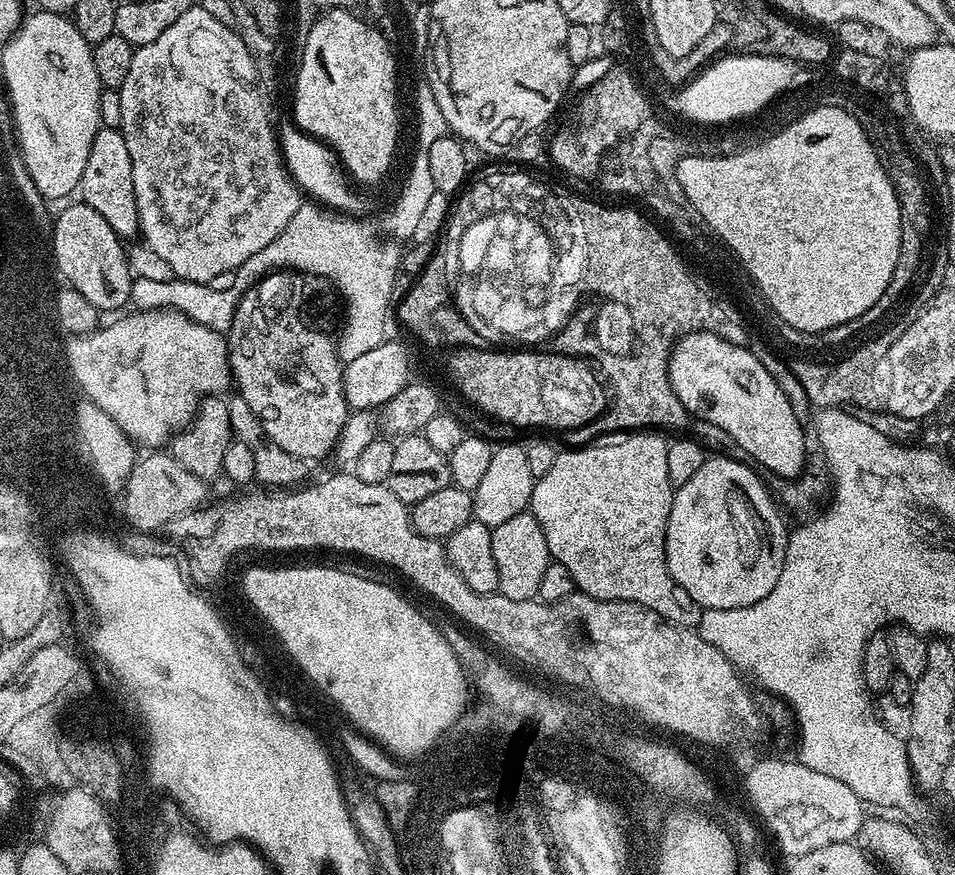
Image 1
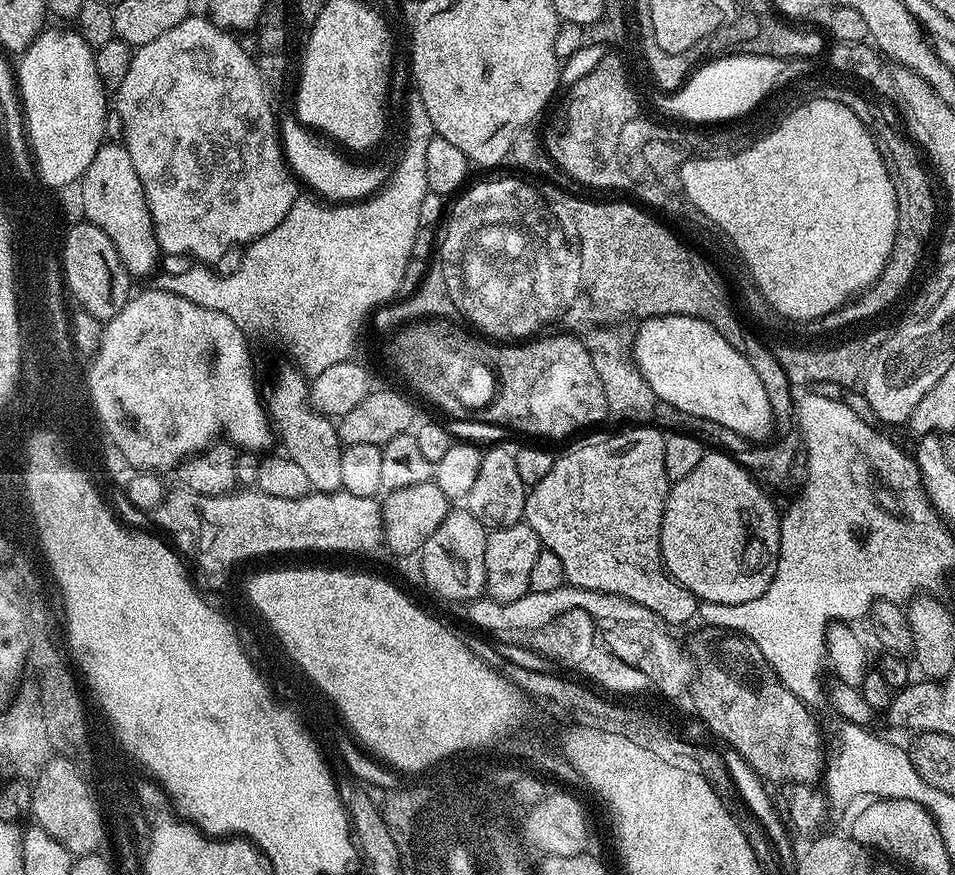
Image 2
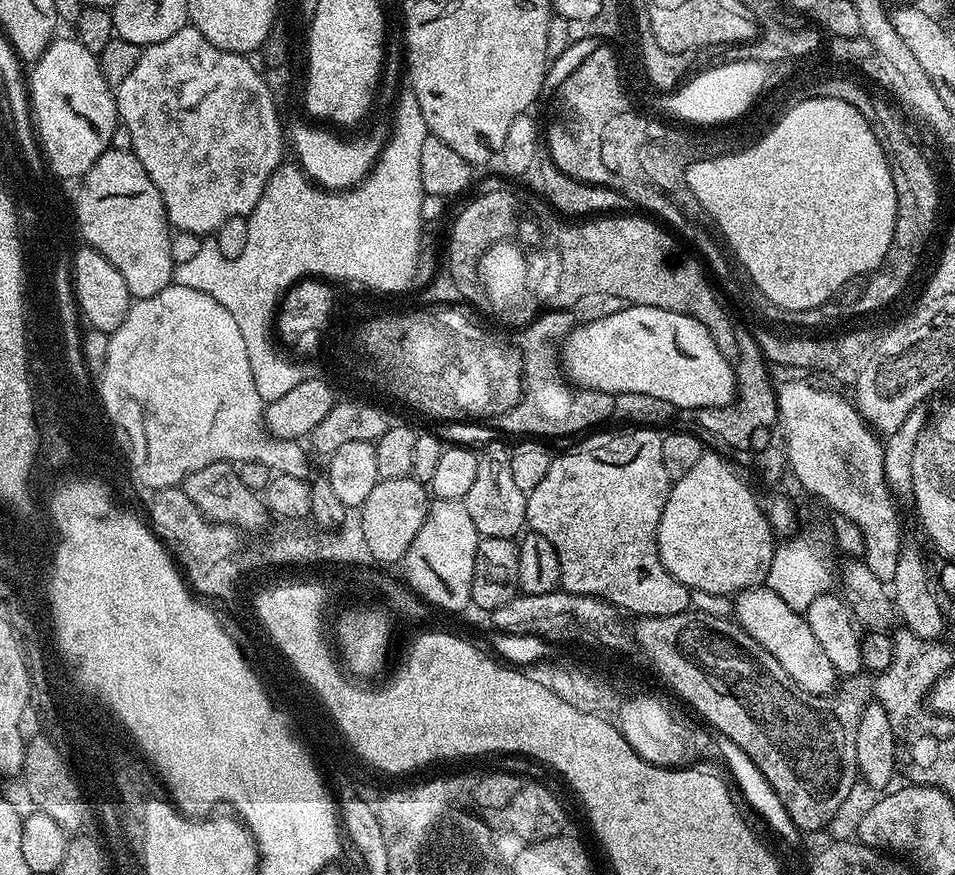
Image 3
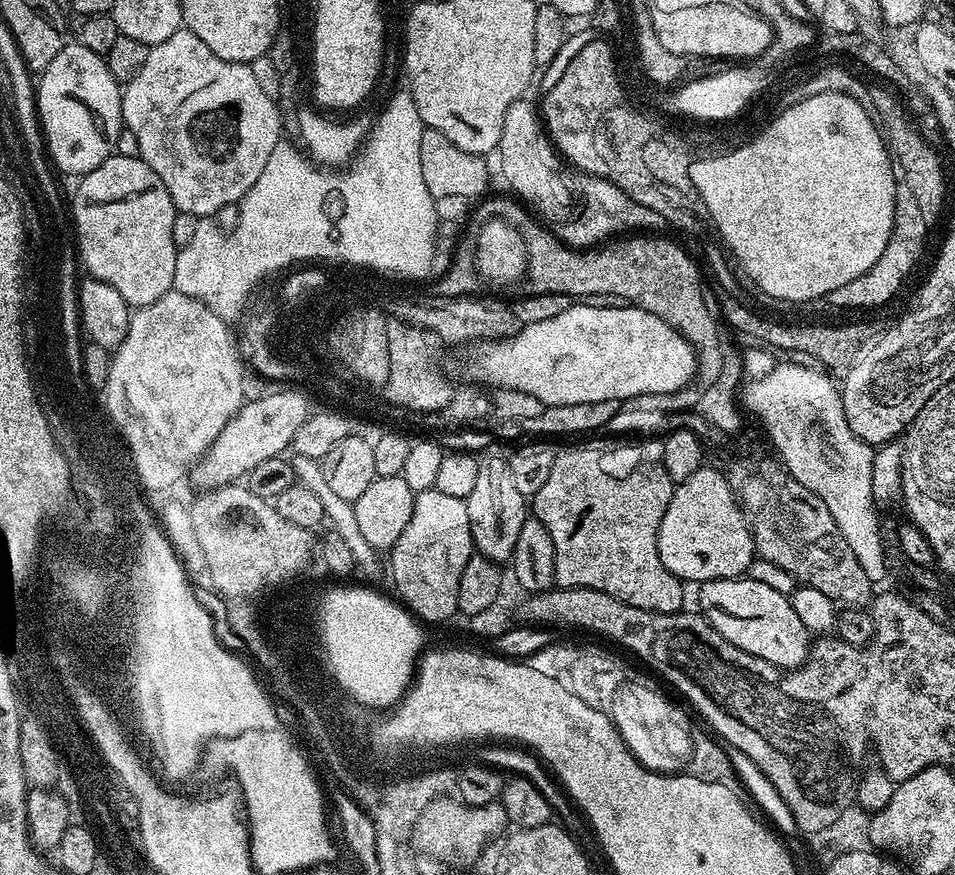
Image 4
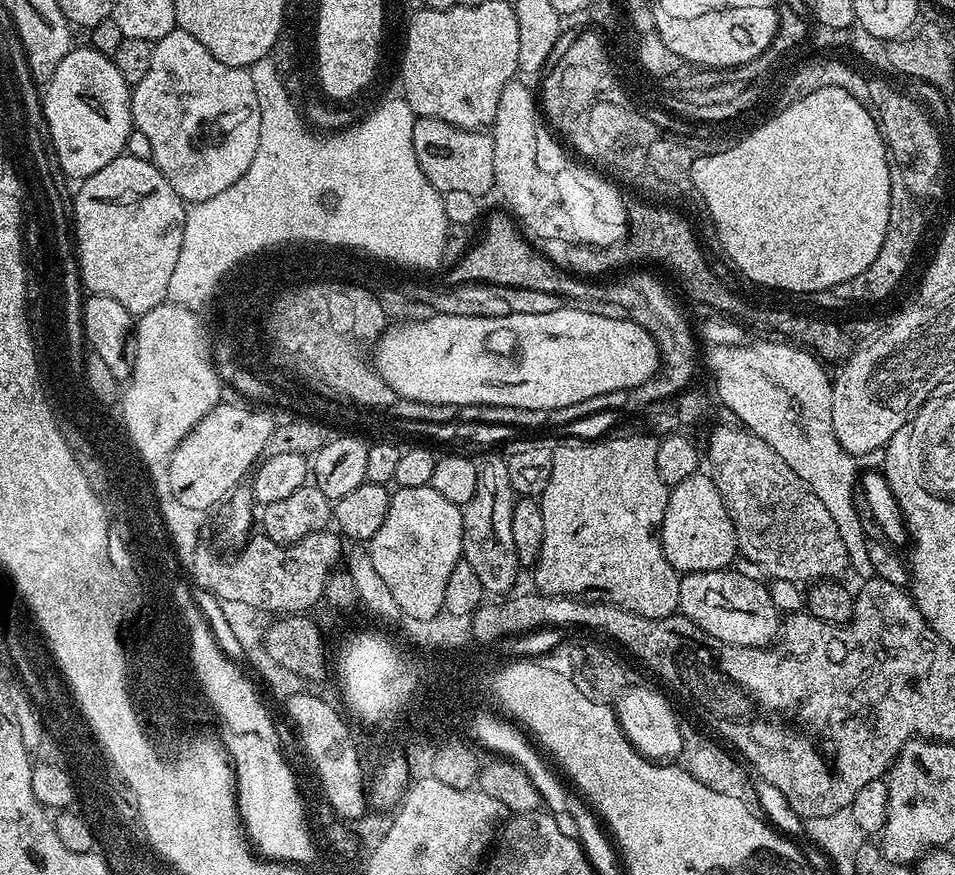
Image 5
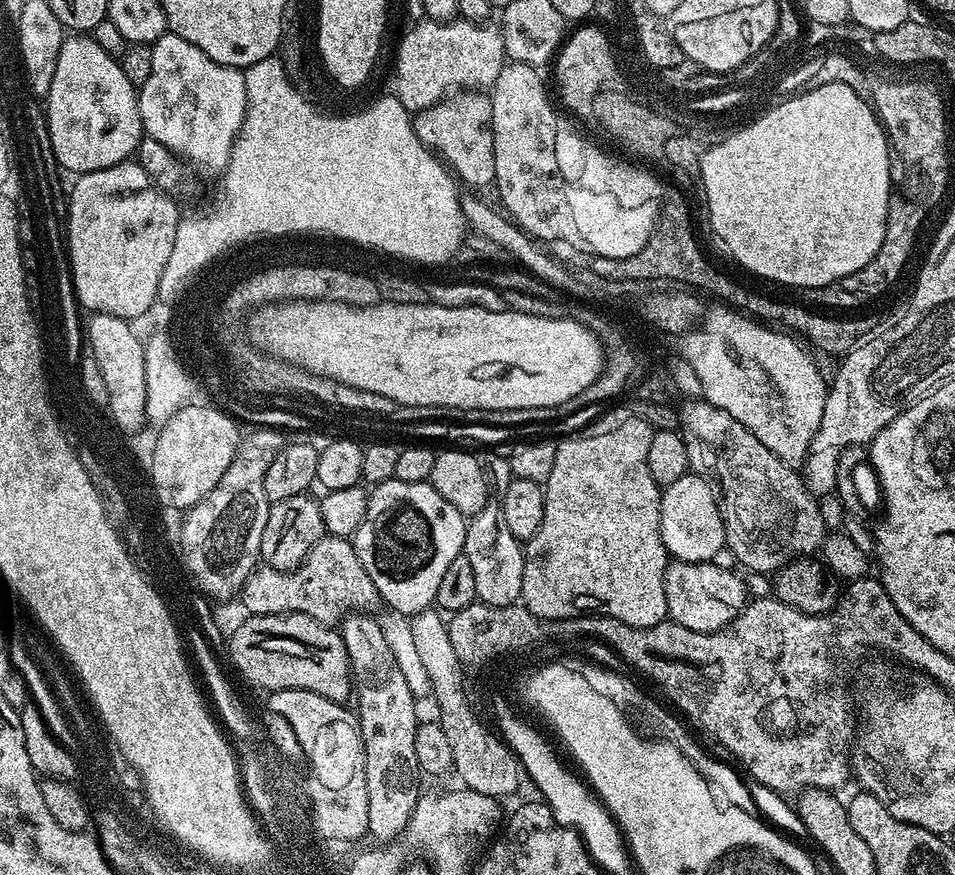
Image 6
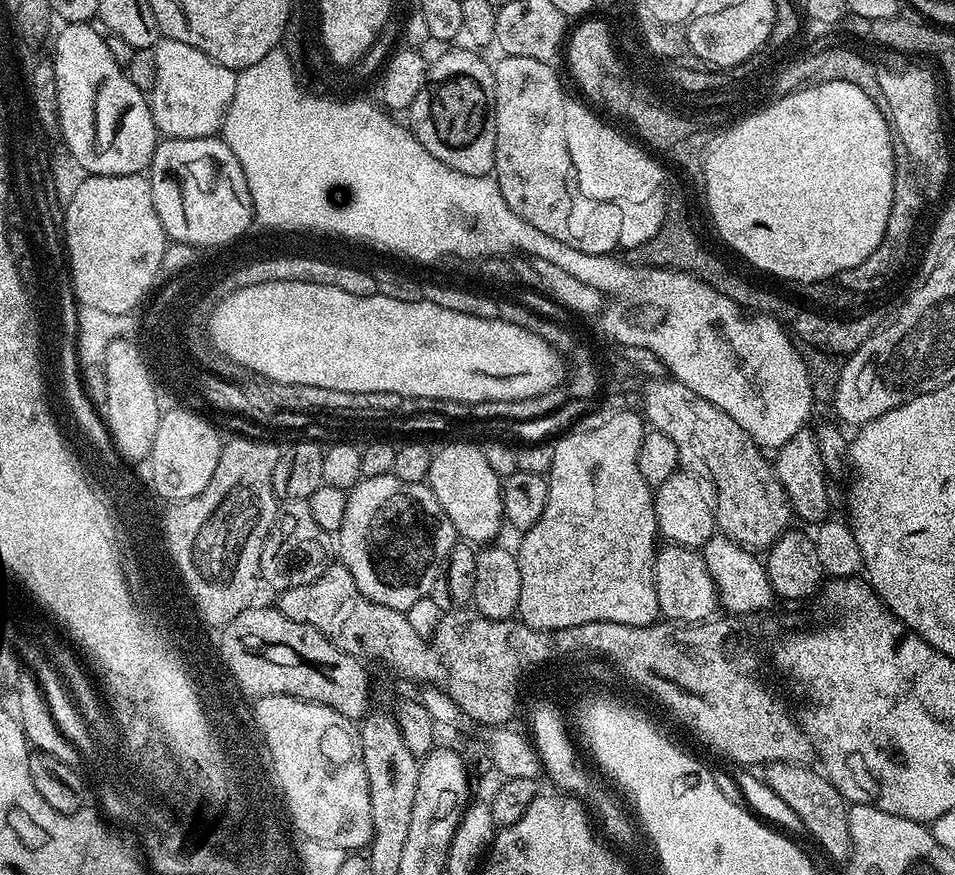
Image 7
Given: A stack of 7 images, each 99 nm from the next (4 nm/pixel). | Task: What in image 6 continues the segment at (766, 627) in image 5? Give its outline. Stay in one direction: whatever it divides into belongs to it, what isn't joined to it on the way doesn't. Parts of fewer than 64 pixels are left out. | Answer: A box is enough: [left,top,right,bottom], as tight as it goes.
[664,560,750,632]

